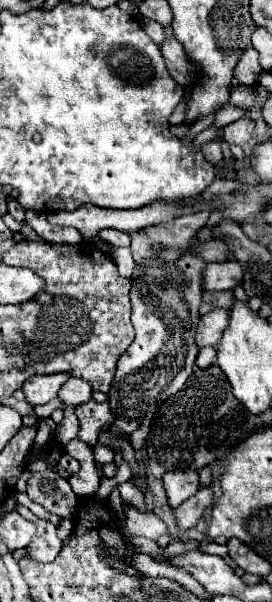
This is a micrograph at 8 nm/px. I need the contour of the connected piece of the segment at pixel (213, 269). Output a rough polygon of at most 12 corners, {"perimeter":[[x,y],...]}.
{"perimeter":[[239,262],[207,266],[205,290],[233,290],[243,282]]}

